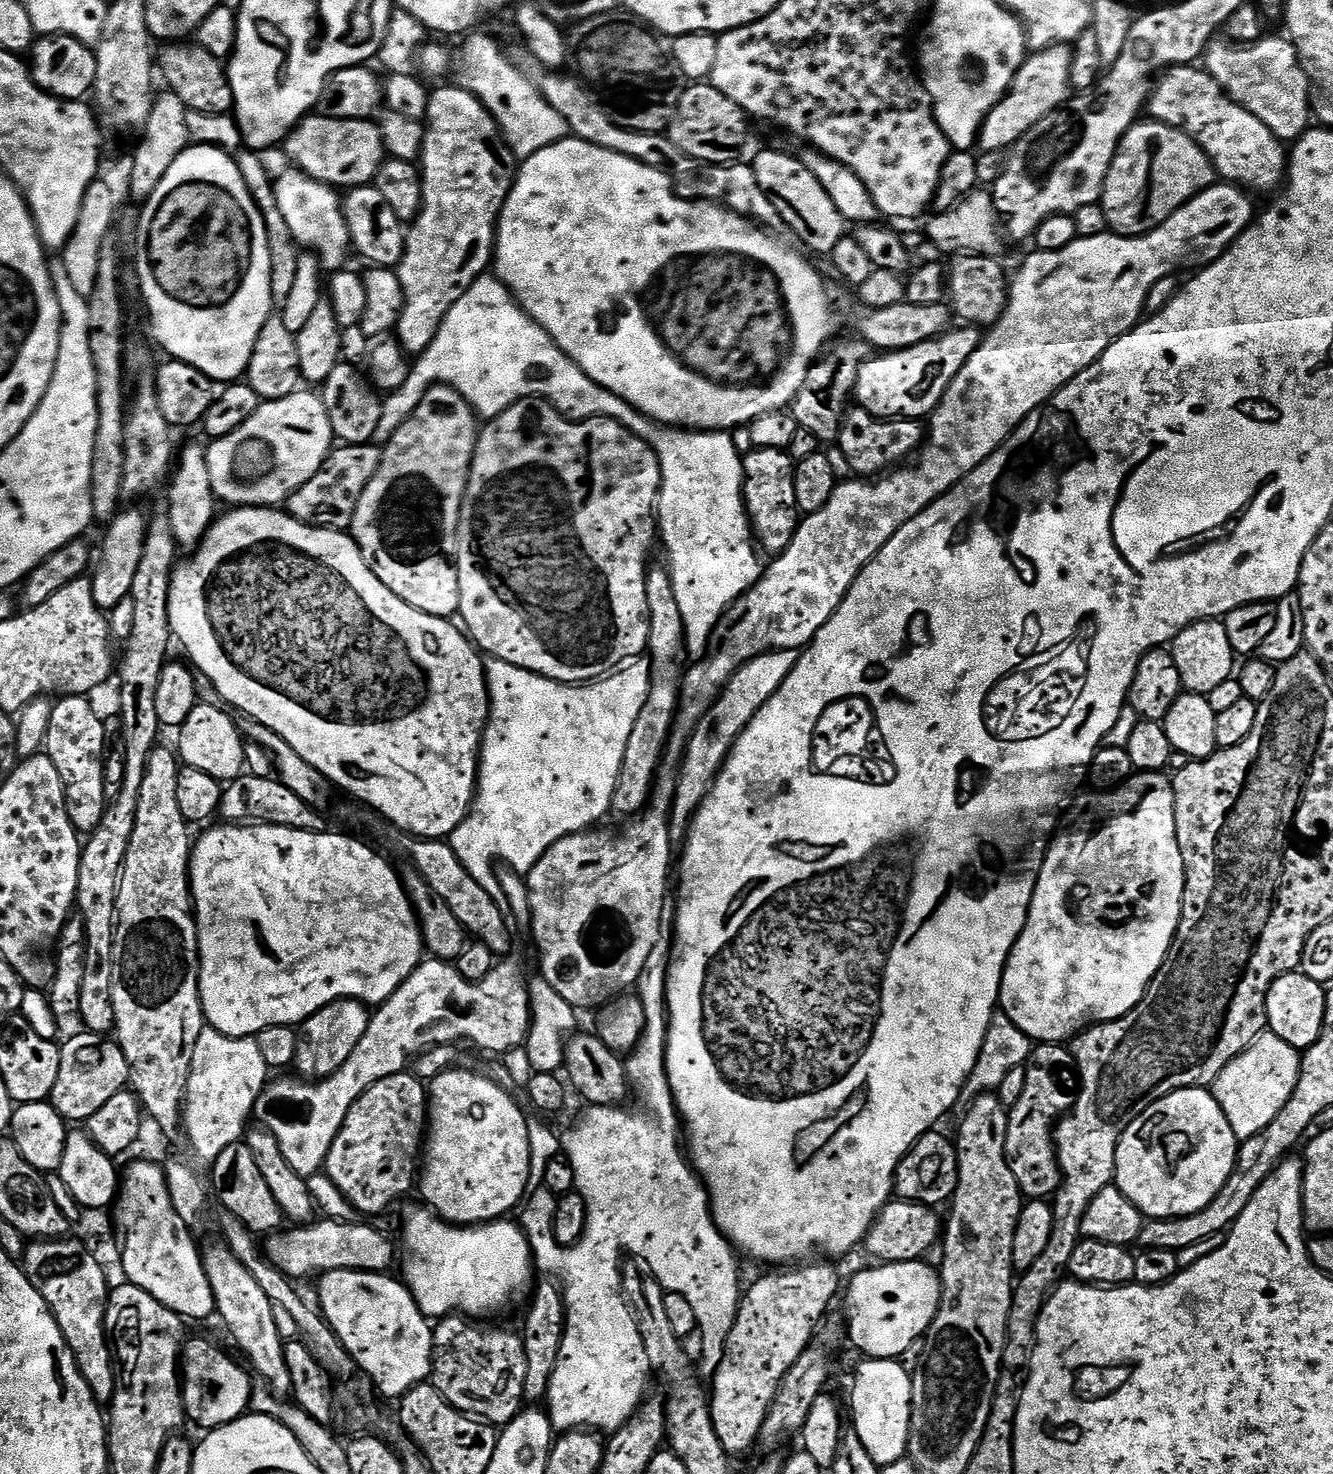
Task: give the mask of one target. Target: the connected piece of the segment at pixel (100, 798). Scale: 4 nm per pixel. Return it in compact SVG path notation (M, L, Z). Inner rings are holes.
M61 695L53 703L50 726L43 751L58 766L68 799L70 822L81 834L90 834L100 825L110 792L104 789L104 724L87 695Z

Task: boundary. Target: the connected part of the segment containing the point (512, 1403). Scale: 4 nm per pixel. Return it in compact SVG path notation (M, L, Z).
M460 1314L445 1316L432 1333L432 1375L434 1385L460 1412L485 1424L503 1426L525 1407L526 1350L519 1331L479 1328L479 1323Z

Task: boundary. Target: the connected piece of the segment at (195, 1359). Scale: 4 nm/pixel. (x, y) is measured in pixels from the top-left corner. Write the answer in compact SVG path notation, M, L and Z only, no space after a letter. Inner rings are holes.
M189 1339L185 1343L182 1349L182 1391L184 1410L191 1423L193 1420L204 1430L211 1430L234 1422L249 1411L254 1380L249 1369L241 1364L231 1360L218 1345L208 1340Z

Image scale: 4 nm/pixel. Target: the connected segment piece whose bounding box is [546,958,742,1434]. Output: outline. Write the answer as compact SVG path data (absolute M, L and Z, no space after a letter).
M653 959L646 976L634 985L645 1007L644 1035L624 1060L628 1083L634 1096L640 1099L640 1108L631 1112L628 1106L598 1104L585 1107L584 1117L562 1140L563 1155L574 1170L575 1191L580 1193L586 1206L586 1222L584 1232L576 1243L553 1247L548 1256L548 1268L556 1272L555 1279L564 1294L566 1314L562 1346L546 1397L548 1419L560 1434L573 1430L595 1430L600 1434L617 1432L649 1395L648 1376L651 1377L653 1371L650 1358L646 1358L646 1346L642 1346L636 1317L624 1298L624 1252L637 1256L632 1257L637 1261L645 1260L640 1262L646 1265L647 1271L659 1280L661 1286L674 1294L682 1294L682 1298L690 1302L698 1318L699 1331L704 1331L705 1338L713 1340L717 1349L723 1350L727 1344L742 1297L737 1253L713 1220L708 1190L682 1147L682 1121L668 1081L668 981L665 979L665 961Z

